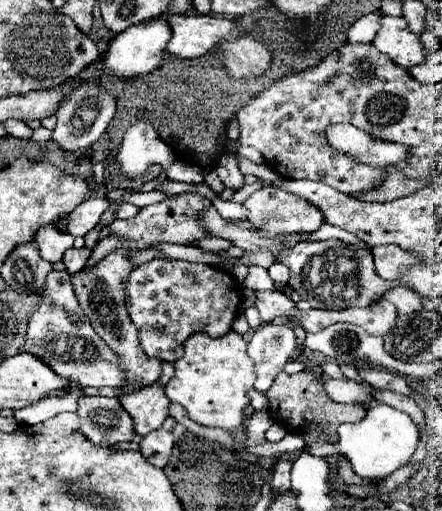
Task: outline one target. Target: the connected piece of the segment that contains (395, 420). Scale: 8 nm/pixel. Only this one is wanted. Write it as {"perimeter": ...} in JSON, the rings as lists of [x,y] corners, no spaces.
{"perimeter":[[[370,404],[366,418],[356,424],[342,424],[338,428],[338,444],[334,444],[334,454],[344,454],[358,476],[370,480],[384,480],[394,470],[404,466],[418,446],[418,430],[412,418],[386,404]]]}

